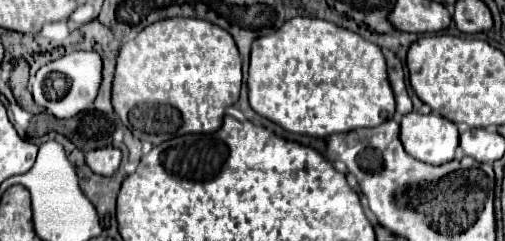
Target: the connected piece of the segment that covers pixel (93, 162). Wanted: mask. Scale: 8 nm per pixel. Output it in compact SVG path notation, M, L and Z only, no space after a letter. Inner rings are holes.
M112 145L99 148L99 150L91 150L91 152L87 152L85 162L89 164L89 168L95 174L113 176L121 164L121 150L113 148Z

